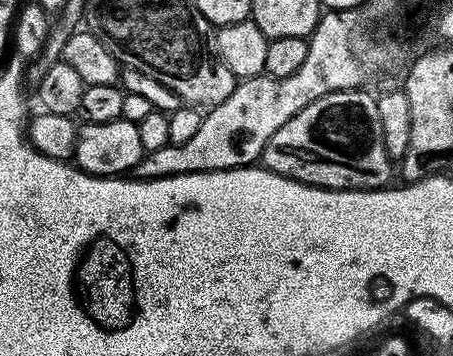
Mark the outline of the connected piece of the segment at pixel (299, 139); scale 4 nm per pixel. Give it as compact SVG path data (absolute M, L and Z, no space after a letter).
M366 88L337 90L308 104L308 108L296 112L296 116L292 116L292 120L288 120L288 124L284 124L284 128L279 128L276 131L276 136L272 136L272 140L268 140L268 144L264 144L264 152L260 159L261 165L265 169L271 170L273 174L290 178L294 182L303 182L306 186L319 186L322 190L381 190L389 187L391 185L390 166L392 166L392 160L388 156L388 148L384 148L384 128L378 111L378 99L373 93L370 95L368 91L369 89Z

